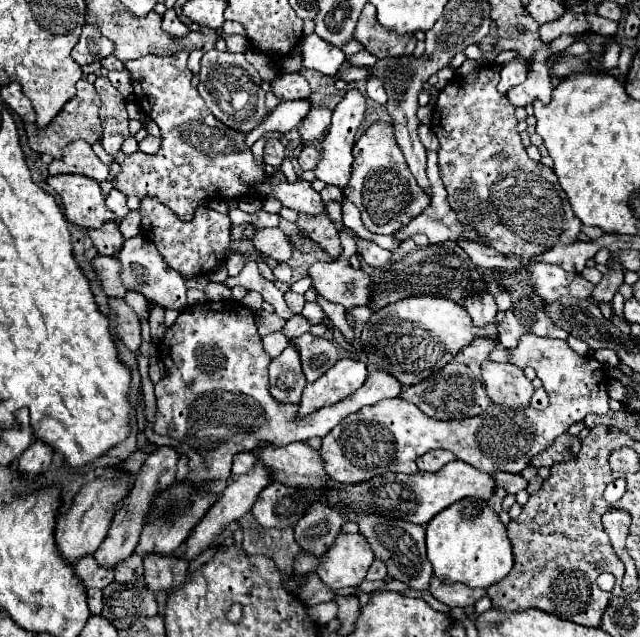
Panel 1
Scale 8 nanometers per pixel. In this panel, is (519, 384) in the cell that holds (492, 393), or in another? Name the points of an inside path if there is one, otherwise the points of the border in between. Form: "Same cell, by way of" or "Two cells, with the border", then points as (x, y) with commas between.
Same cell, by way of (500, 379)

